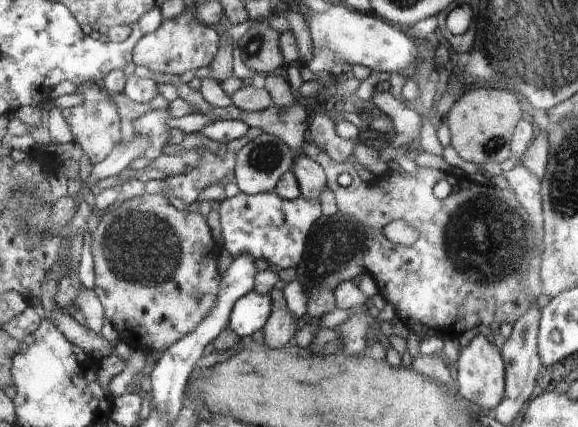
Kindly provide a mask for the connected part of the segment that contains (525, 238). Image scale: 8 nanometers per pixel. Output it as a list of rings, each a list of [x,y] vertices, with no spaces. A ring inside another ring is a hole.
[[[153,72],[150,80],[158,85],[162,84],[164,77],[170,77],[168,81],[177,88],[179,97],[197,107],[194,113],[206,115],[214,122],[239,120],[246,123],[248,128],[260,128],[262,132],[276,136],[298,155],[306,155],[322,167],[327,178],[327,187],[334,193],[339,212],[358,223],[361,232],[365,235],[363,265],[366,273],[374,278],[381,301],[391,303],[404,325],[420,339],[437,337],[445,342],[452,337],[460,337],[465,331],[474,329],[474,327],[497,333],[501,324],[513,325],[529,310],[531,296],[524,287],[520,287],[519,275],[531,259],[533,236],[531,226],[526,221],[527,216],[510,187],[499,190],[492,184],[479,185],[470,181],[467,176],[449,173],[445,167],[436,169],[436,167],[426,166],[420,167],[415,177],[400,171],[397,167],[391,167],[387,173],[375,177],[372,182],[362,182],[351,163],[348,161],[335,163],[307,138],[307,128],[313,106],[300,98],[288,108],[274,105],[260,112],[241,111],[233,104],[226,108],[214,108],[203,99],[199,91],[193,90],[189,84],[180,83],[178,76]],[[343,172],[352,177],[352,183],[348,187],[341,187],[337,183],[337,176]],[[440,179],[446,179],[452,186],[452,193],[446,199],[437,199],[433,193],[433,187]],[[394,221],[404,221],[413,228],[415,238],[410,246],[391,243],[382,234],[383,228]]]

